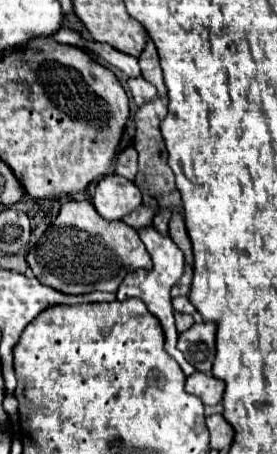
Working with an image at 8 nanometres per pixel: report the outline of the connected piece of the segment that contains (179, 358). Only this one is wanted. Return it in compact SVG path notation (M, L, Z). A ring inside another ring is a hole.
M151 224L151 226L145 226L145 228L139 228L137 230L143 244L147 246L147 252L151 254L151 260L153 260L153 268L151 270L133 270L125 276L125 280L121 282L119 290L117 290L117 300L125 300L125 298L141 298L145 302L145 306L149 308L149 312L161 322L161 328L163 328L163 334L165 334L165 350L167 354L181 366L183 374L185 376L191 376L195 372L195 368L183 358L183 354L177 350L177 330L175 330L175 322L173 322L173 306L171 306L171 288L179 282L181 274L183 274L183 252L175 246L175 242L157 232L157 228Z

